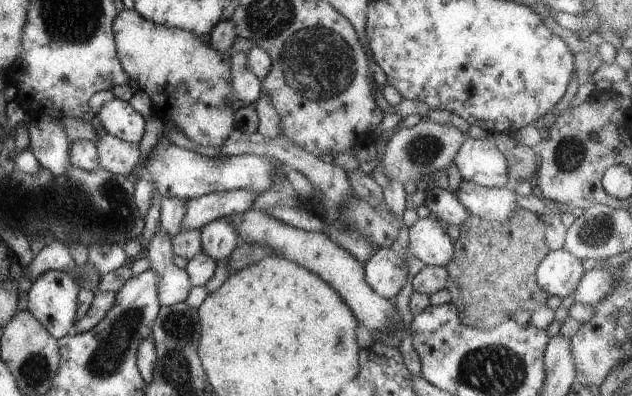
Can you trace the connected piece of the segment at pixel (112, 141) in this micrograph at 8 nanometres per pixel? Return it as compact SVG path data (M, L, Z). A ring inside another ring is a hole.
M105 132L95 145L99 166L112 174L126 176L132 173L141 162L139 143L129 143Z

